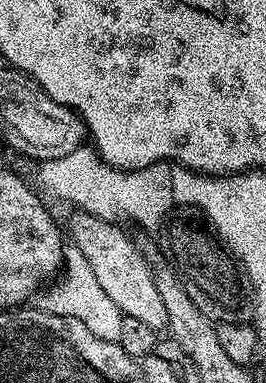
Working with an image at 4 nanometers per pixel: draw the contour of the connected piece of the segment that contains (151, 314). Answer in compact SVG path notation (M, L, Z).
M74 213L70 219L70 235L74 238L73 246L92 265L92 273L96 273L96 281L112 302L121 309L123 315L137 317L144 325L155 329L166 327L164 300L156 289L154 269L150 266L149 258L122 232L119 224L101 219L95 215Z

